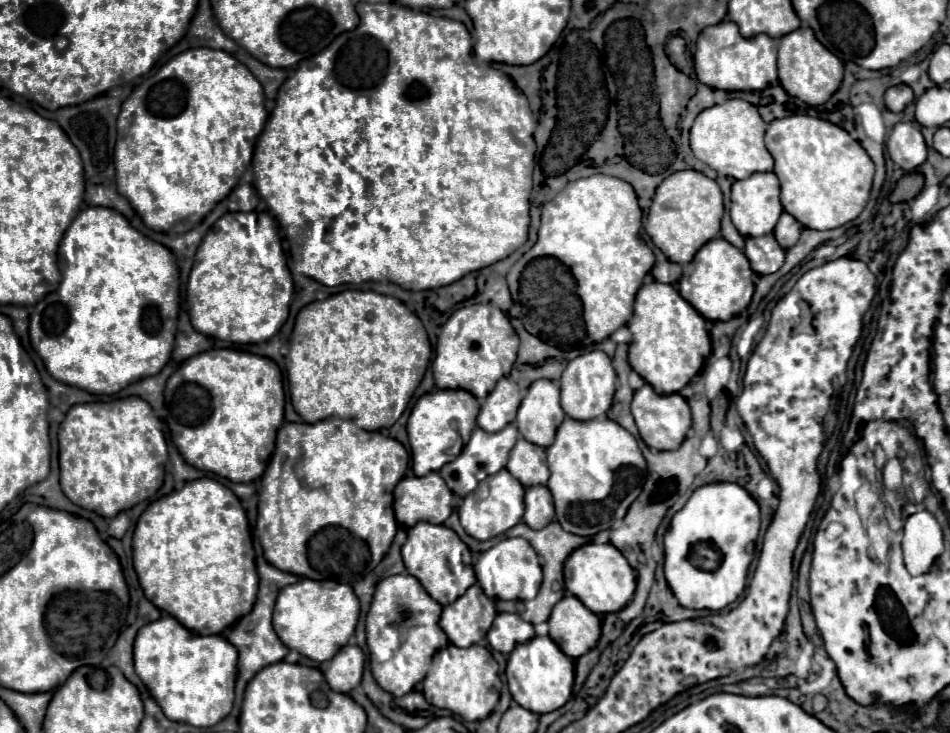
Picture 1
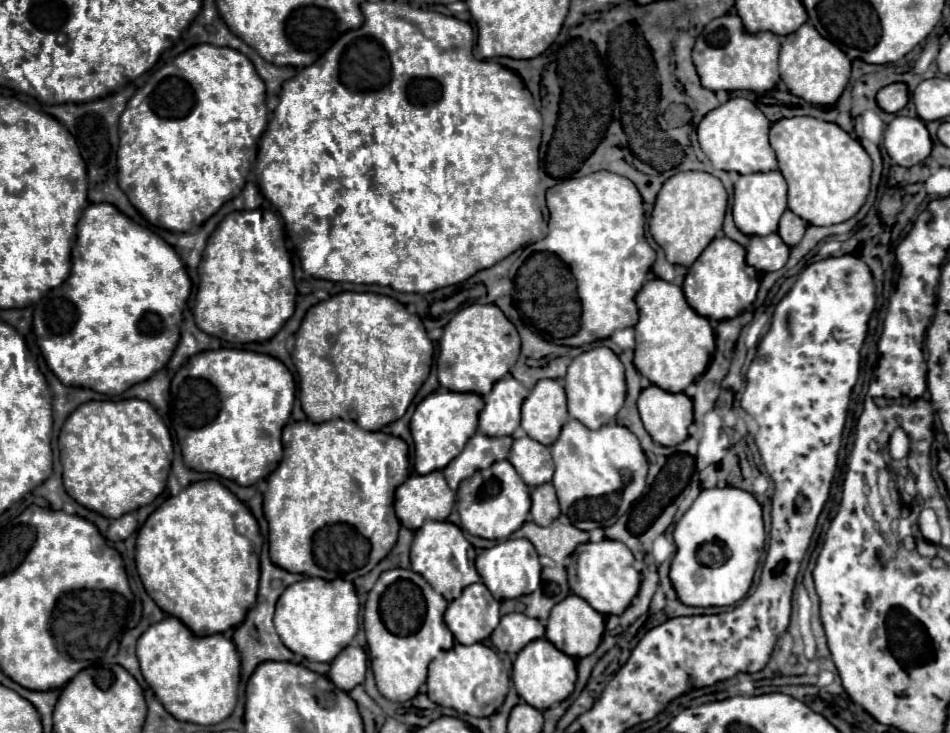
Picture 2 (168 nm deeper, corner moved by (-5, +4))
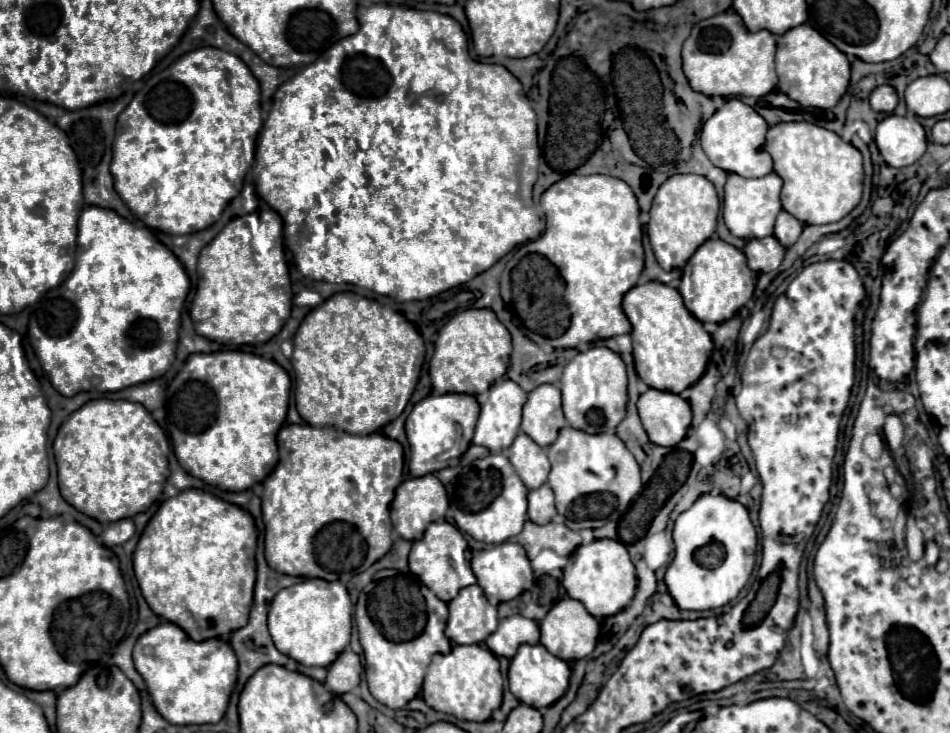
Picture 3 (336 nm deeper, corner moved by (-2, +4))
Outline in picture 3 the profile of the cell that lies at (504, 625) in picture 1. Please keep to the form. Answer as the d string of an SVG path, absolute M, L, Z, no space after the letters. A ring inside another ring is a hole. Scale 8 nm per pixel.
M508 616L500 620L498 628L490 638L486 640L486 646L496 654L504 658L512 658L522 644L536 644L540 640L540 628L538 622L524 618L524 616Z

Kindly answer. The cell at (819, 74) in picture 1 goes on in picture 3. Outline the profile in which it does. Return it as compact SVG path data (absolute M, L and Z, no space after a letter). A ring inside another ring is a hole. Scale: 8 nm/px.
M808 24L796 26L778 36L776 72L780 78L778 90L806 108L834 108L846 94L850 82L850 62L846 54L842 54L832 42L828 42Z

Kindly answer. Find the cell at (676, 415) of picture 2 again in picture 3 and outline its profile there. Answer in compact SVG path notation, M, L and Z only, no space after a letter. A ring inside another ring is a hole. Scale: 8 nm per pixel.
M650 388L638 400L638 412L650 442L658 446L676 446L692 422L690 404L678 394Z

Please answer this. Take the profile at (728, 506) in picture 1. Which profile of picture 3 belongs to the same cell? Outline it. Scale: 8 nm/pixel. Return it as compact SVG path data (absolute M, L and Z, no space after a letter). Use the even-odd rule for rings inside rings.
M722 494L700 496L674 522L674 560L666 570L666 586L684 610L712 610L734 600L746 586L756 562L756 530L748 510ZM706 548L710 556L706 556ZM696 586L696 588L694 588Z

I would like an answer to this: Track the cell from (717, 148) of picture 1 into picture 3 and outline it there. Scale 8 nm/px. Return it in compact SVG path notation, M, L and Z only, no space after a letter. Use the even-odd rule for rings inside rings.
M730 98L704 122L700 132L700 144L714 166L744 178L760 178L772 172L772 158L768 152L764 152L766 132L768 124L754 108L746 106L738 98Z

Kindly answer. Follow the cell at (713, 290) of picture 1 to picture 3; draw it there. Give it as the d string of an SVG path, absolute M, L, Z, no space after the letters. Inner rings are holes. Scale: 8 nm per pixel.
M714 236L706 240L684 266L678 292L682 294L690 314L694 314L700 322L724 322L730 320L752 298L756 280L758 274L746 266L746 256L738 248Z

